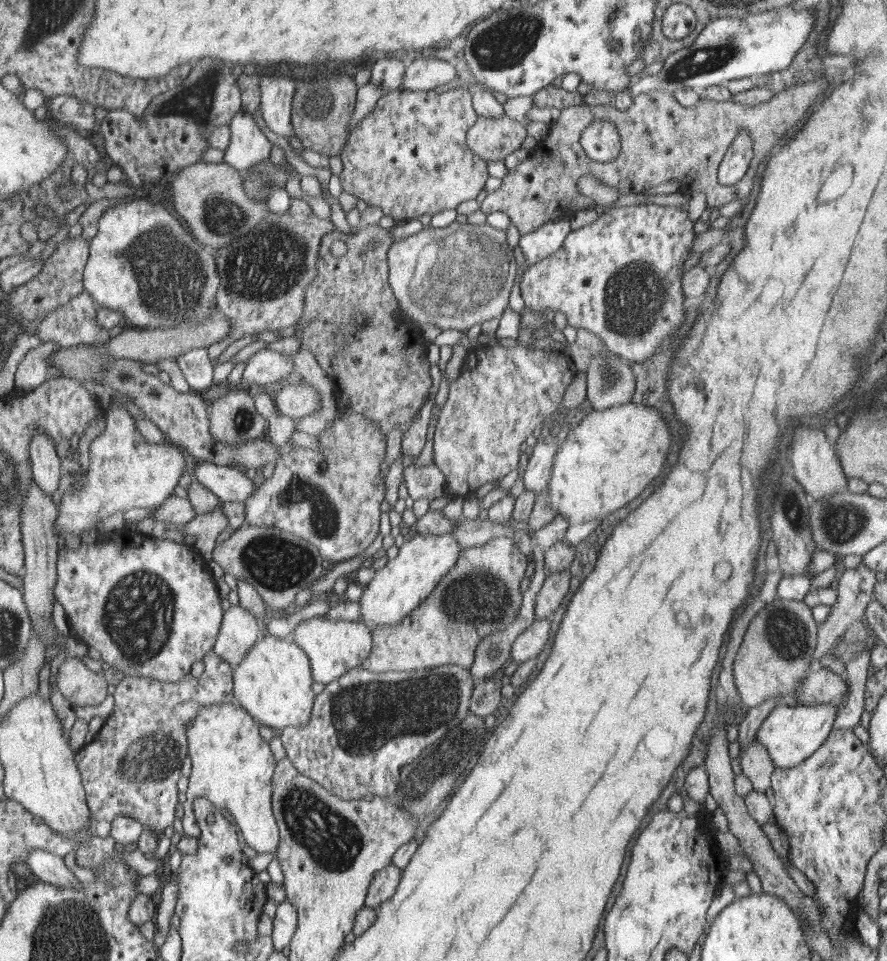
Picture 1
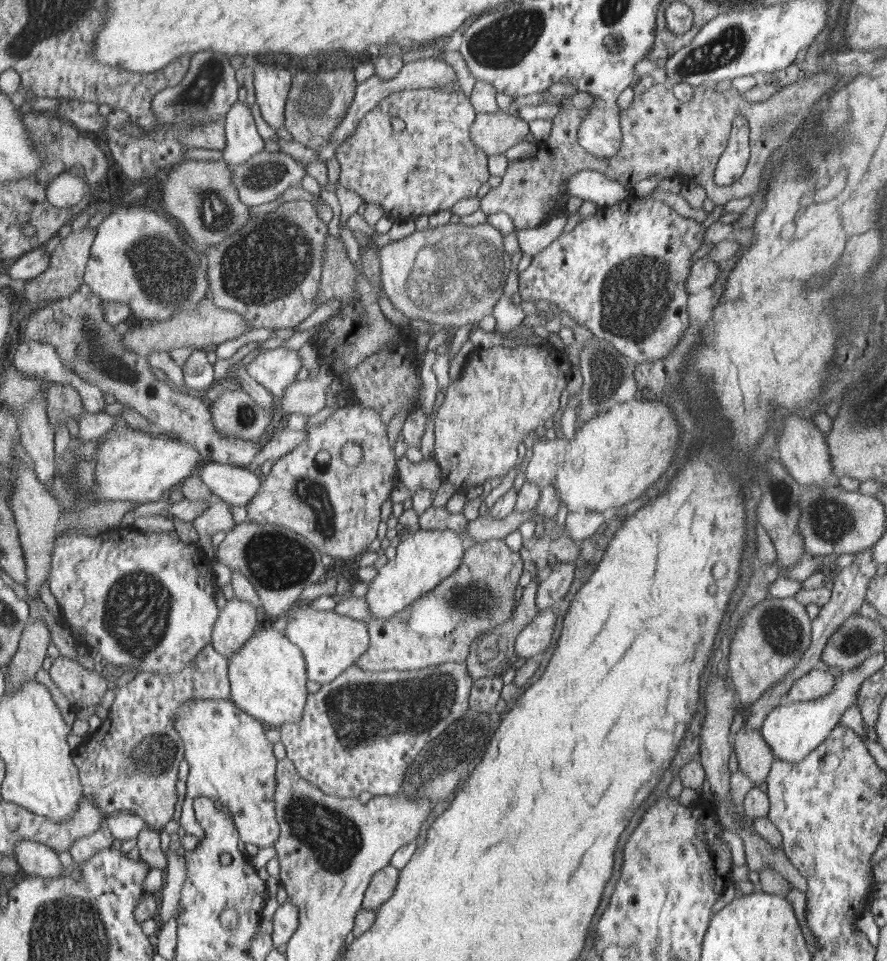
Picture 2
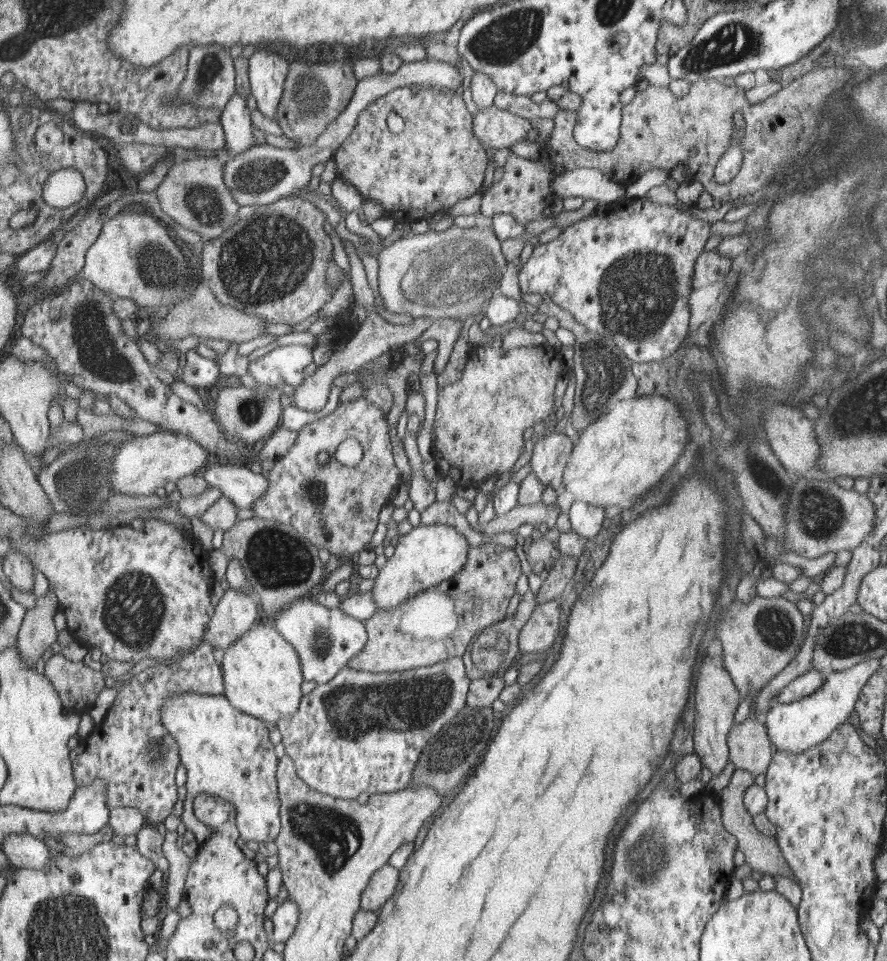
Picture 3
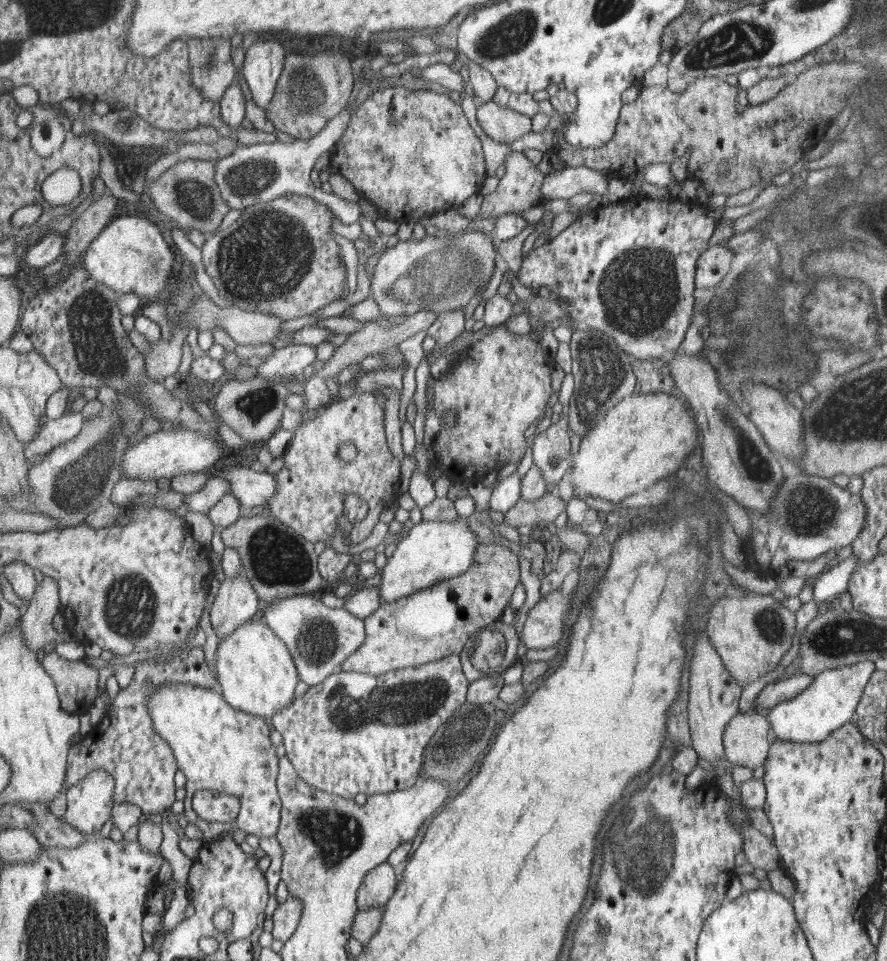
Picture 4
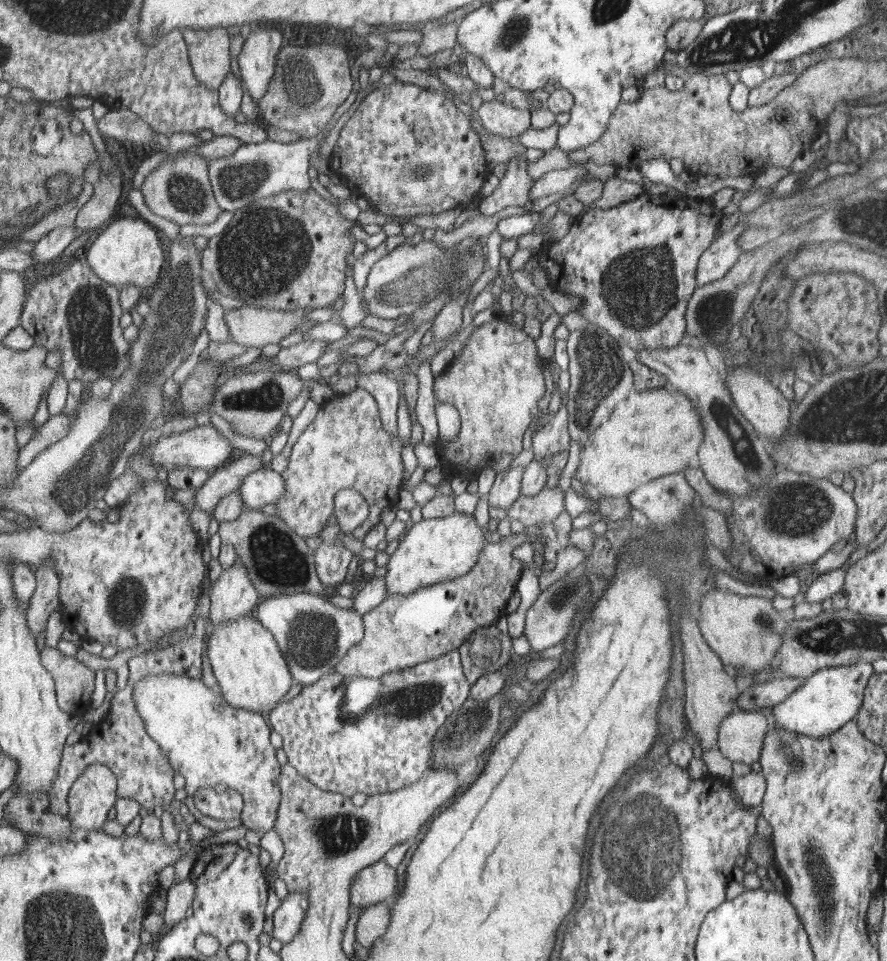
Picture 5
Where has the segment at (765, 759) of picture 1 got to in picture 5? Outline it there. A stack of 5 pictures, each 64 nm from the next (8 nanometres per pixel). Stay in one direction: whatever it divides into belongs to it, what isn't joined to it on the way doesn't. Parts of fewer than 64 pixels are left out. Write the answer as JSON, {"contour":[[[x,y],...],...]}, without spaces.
{"contour":[[[736,708],[720,721],[716,739],[719,752],[732,763],[745,766],[758,763],[770,721],[766,711]]]}

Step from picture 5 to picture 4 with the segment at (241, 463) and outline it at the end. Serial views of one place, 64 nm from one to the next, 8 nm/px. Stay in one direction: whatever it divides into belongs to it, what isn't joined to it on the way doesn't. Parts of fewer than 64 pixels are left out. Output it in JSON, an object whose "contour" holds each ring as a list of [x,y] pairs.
{"contour":[[[215,475],[209,478],[198,492],[185,495],[183,502],[188,504],[189,512],[207,514],[228,492],[230,492],[230,487],[227,478]]]}

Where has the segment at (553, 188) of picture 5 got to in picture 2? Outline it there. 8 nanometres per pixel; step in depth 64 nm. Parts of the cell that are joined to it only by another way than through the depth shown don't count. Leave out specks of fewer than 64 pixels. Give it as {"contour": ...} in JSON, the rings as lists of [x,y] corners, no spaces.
{"contour":[[[583,169],[577,172],[565,184],[568,196],[578,196],[590,200],[598,208],[609,207],[631,196],[630,188],[609,179],[601,172]]]}

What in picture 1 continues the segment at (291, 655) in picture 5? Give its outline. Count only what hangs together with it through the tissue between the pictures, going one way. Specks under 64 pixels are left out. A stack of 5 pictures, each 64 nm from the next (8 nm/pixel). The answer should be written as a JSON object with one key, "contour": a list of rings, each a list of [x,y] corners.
{"contour":[[[316,616],[301,621],[290,639],[307,652],[311,659],[312,676],[316,682],[330,684],[345,672],[360,668],[363,660],[374,650],[372,630],[362,621],[330,620],[327,616]]]}

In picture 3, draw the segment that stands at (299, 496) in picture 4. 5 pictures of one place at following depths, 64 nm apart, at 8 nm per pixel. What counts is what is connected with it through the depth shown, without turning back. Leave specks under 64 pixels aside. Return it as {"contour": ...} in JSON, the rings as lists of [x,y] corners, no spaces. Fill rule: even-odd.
{"contour":[[[360,397],[356,401],[338,403],[332,413],[324,417],[318,415],[313,423],[299,430],[294,445],[286,451],[285,456],[275,461],[274,467],[269,470],[266,477],[266,492],[253,502],[250,508],[251,516],[290,525],[318,548],[326,548],[331,554],[355,558],[372,540],[378,524],[378,512],[388,502],[392,490],[400,482],[400,470],[394,464],[393,446],[390,446],[388,424],[382,416],[382,409],[365,397]],[[346,438],[356,438],[364,448],[364,458],[356,466],[340,464],[334,458],[334,452],[338,450],[340,442],[344,442]],[[318,454],[328,454],[330,456],[328,462],[324,464],[319,462]]]}

